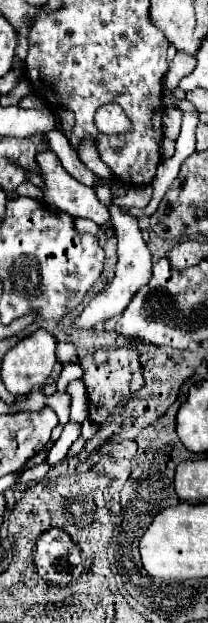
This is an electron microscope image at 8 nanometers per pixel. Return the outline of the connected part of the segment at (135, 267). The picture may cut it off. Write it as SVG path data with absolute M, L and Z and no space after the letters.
M98 186L96 188L96 196L100 198L100 202L104 202L110 208L110 222L116 228L116 238L118 238L118 262L120 262L120 270L116 270L116 276L112 280L112 284L108 284L102 292L98 292L90 304L82 310L82 314L76 318L76 328L96 328L100 324L104 324L108 318L112 316L120 316L124 312L124 308L130 304L132 296L146 284L150 282L150 274L152 274L152 254L146 246L146 242L142 240L142 232L138 226L138 220L130 214L122 214L120 208L116 204L112 204L110 196L110 188L108 186Z

